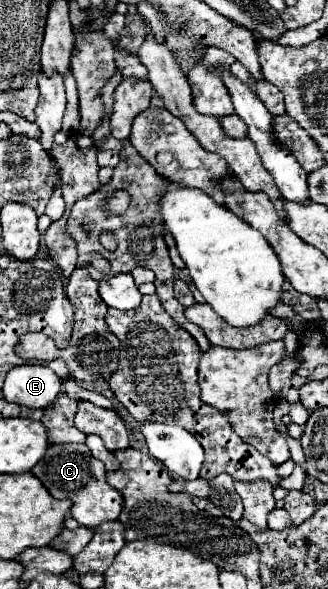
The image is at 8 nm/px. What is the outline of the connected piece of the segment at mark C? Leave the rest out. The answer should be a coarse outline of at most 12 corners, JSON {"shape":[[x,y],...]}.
{"shape":[[50,445],[32,475],[96,529],[122,511],[86,445]]}

